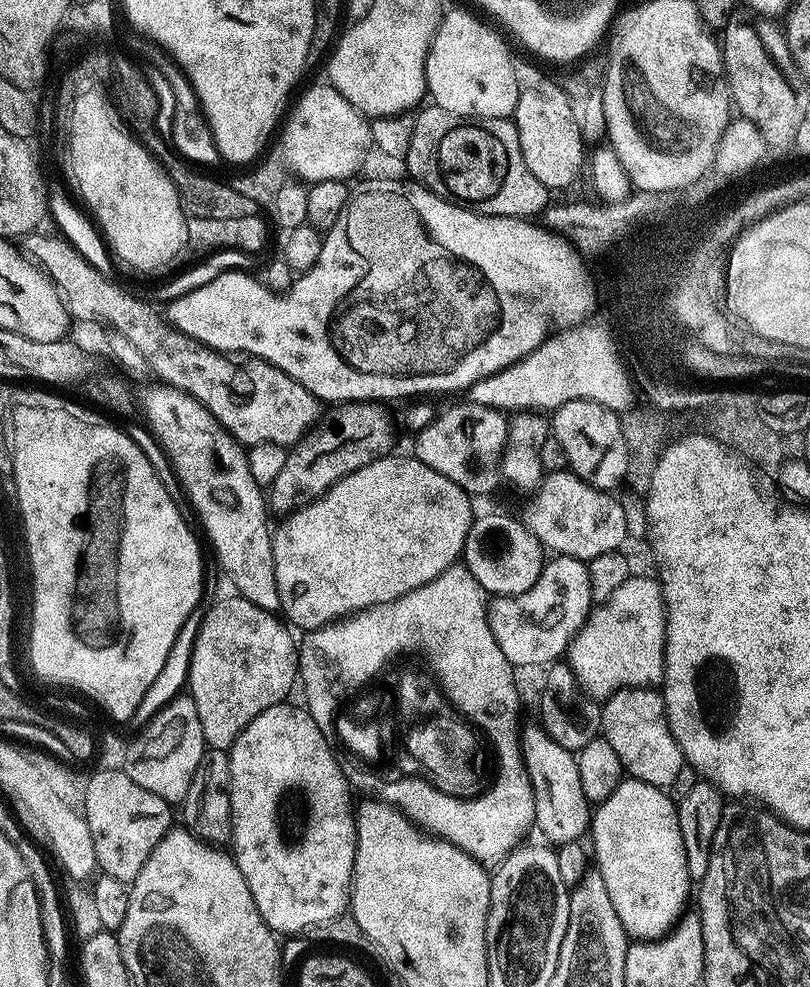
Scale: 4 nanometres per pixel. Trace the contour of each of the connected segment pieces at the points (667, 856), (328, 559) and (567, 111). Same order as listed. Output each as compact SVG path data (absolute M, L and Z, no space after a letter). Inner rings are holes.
M626 778L618 786L618 790L614 790L610 798L606 798L606 802L595 805L590 816L590 848L594 853L595 871L600 872L602 882L606 882L610 902L614 902L614 910L624 931L640 942L656 942L668 936L686 912L684 903L688 900L690 881L686 870L686 850L682 846L682 834L678 826L677 807L677 801L665 789ZM640 820L644 820L648 832L654 832L654 836L658 836L656 842L640 844Z
M412 454L407 456L387 456L375 457L369 464L362 466L341 477L331 486L320 493L319 496L301 503L295 510L289 511L283 517L285 519L280 525L275 525L272 532L272 562L274 566L274 578L276 579L276 590L280 599L280 612L283 619L287 621L293 629L302 628L309 630L319 628L321 625L331 623L333 620L359 611L362 608L371 608L373 604L380 604L386 601L395 600L399 596L404 596L407 592L412 592L415 588L433 580L442 570L457 563L461 559L466 534L470 530L474 519L470 496L454 482L446 478L438 471L432 470L422 461L416 459Z
M544 80L541 84L521 87L520 97L516 103L514 123L518 130L518 138L522 146L522 158L526 158L526 166L538 182L542 182L550 190L568 188L576 180L580 167L585 167L586 141L580 133L580 121L573 101L559 83L551 84Z

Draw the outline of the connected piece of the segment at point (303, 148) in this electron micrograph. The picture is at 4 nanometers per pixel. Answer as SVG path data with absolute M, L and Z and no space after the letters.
M328 82L316 84L313 88L308 88L304 92L304 97L296 104L296 109L287 117L283 125L288 130L288 136L284 138L284 152L288 152L290 167L296 168L296 180L300 182L311 182L317 184L323 180L343 180L347 181L348 176L352 176L361 171L363 158L372 144L372 133L367 119L347 100L344 99L338 90L332 88Z

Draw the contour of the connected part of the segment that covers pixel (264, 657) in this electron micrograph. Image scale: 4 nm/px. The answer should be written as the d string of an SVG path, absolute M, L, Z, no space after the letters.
M232 594L229 600L218 601L205 614L204 621L201 622L200 629L196 632L196 641L192 644L192 661L188 664L189 689L187 688L187 691L190 693L194 706L198 710L198 722L202 722L202 734L204 735L205 745L208 748L231 749L232 743L242 734L242 730L246 730L246 726L250 726L250 722L254 722L254 718L258 718L262 714L262 710L270 710L270 706L285 703L291 697L288 695L292 692L292 684L294 688L298 680L298 644L295 639L292 641L291 634L293 635L279 615L254 606L254 602L243 600L238 594Z

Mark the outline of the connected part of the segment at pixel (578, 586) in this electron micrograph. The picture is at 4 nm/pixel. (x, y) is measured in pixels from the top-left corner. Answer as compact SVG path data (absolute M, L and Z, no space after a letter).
M556 556L545 563L538 582L517 596L492 596L486 604L488 625L513 666L551 665L565 655L572 637L594 607L588 566L583 560Z

